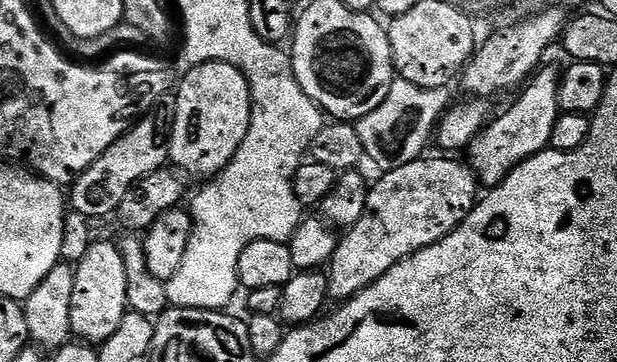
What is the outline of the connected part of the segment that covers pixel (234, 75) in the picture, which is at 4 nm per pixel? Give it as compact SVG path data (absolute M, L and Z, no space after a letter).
M227 62L195 64L188 71L177 88L169 159L172 167L186 177L212 178L228 166L235 150L239 150L239 142L247 135L253 105L251 94L245 75Z

